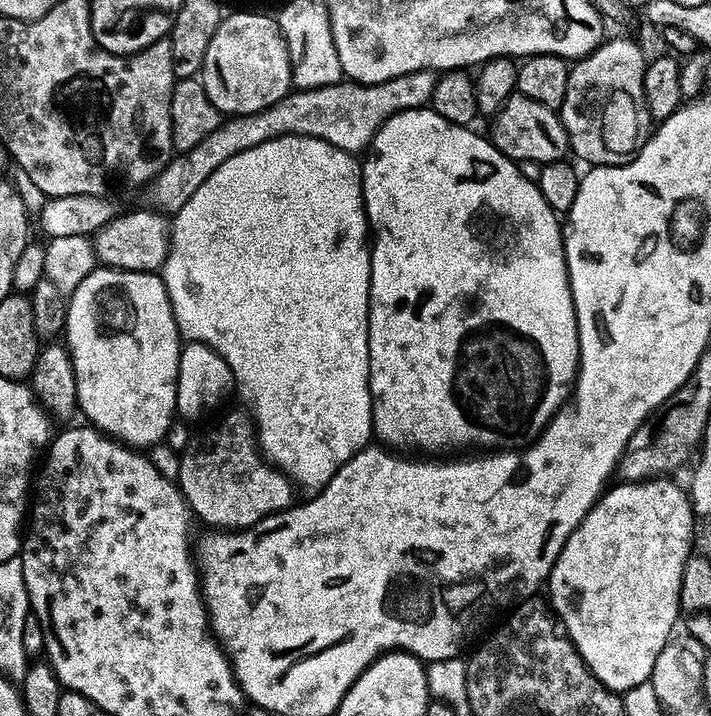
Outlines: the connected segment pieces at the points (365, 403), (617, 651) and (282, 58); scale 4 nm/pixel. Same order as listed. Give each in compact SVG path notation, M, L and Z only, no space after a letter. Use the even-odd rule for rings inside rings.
M285 134L276 138L270 138L258 146L250 146L250 150L242 150L242 154L234 154L234 158L226 158L226 162L222 162L222 166L218 166L218 170L214 170L214 174L210 174L210 178L206 178L206 182L202 182L202 186L198 186L198 190L194 190L194 194L190 194L186 206L179 208L171 217L170 243L168 246L168 256L164 260L162 279L168 291L170 302L172 303L176 325L178 326L181 337L188 342L210 346L218 354L222 354L222 358L226 358L226 366L230 366L230 370L234 374L238 392L241 392L252 403L250 410L257 423L258 443L265 457L280 468L281 471L288 473L293 481L296 481L298 484L299 482L305 484L306 487L312 488L311 490L325 488L330 482L330 478L334 478L334 474L338 474L341 466L346 462L350 462L350 458L354 458L354 454L358 454L362 449L369 447L371 440L368 439L373 439L374 436L372 426L372 395L370 394L370 346L368 345L368 299L370 298L370 282L372 281L372 254L370 251L368 215L364 213L362 164L353 153L347 152L346 150L338 150L338 146L334 146L322 138Z
M661 478L643 482L620 482L617 483L617 488L615 486L609 487L586 514L586 518L582 518L579 526L572 531L570 538L566 538L566 546L562 546L562 554L558 554L558 558L552 567L552 573L549 574L546 581L546 593L548 592L546 600L554 613L555 619L562 625L563 631L578 650L578 654L583 658L584 664L591 670L592 675L596 676L598 682L602 682L611 692L623 694L632 687L638 686L639 683L651 680L654 662L657 661L658 654L673 639L672 627L678 624L681 619L682 570L686 566L688 557L693 555L694 552L694 548L692 548L694 513L689 493L685 489L683 492L674 481L675 479L672 478Z
M232 12L229 16L227 13L221 19L218 30L214 30L214 38L210 38L210 46L206 49L206 58L204 65L200 67L198 79L203 84L210 102L214 102L214 106L222 114L245 116L274 106L294 88L288 47L280 29L279 19L275 15L263 16L260 12Z

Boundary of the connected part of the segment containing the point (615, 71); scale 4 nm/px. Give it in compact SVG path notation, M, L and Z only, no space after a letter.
M605 39L599 48L588 56L582 56L571 65L566 86L566 98L558 110L560 121L568 131L568 143L573 153L577 152L592 166L601 164L627 164L642 150L654 131L654 121L644 89L644 74L648 60L644 52L632 40Z

